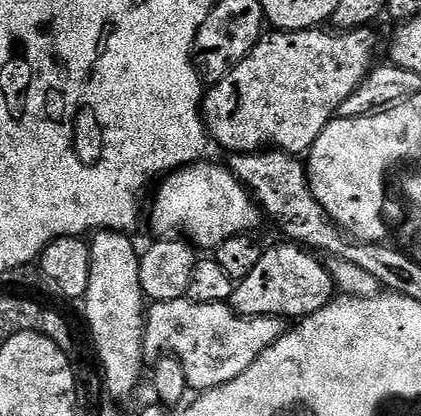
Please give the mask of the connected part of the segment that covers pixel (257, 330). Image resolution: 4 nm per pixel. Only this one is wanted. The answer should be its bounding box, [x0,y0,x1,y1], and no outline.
[143,297,284,393]

